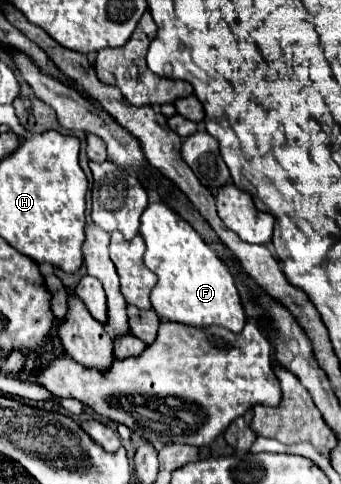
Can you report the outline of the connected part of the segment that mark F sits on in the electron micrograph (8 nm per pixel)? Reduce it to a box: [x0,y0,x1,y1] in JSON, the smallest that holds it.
[141,204,247,332]

